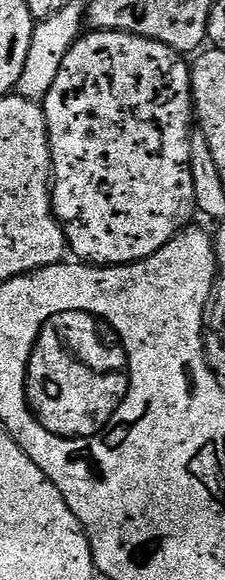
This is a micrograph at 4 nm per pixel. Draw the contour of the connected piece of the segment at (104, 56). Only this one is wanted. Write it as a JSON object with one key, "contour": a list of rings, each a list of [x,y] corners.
{"contour":[[[92,29],[79,37],[69,48],[65,60],[61,60],[61,72],[57,72],[57,80],[53,80],[53,88],[49,88],[47,95],[41,99],[41,105],[45,112],[45,124],[51,149],[53,179],[51,211],[55,213],[55,218],[63,227],[70,253],[78,261],[92,266],[126,266],[128,262],[140,262],[143,258],[156,254],[174,234],[178,234],[194,219],[191,217],[196,217],[193,172],[191,171],[191,131],[193,129],[191,68],[179,51],[157,40],[149,40],[136,34]]]}

